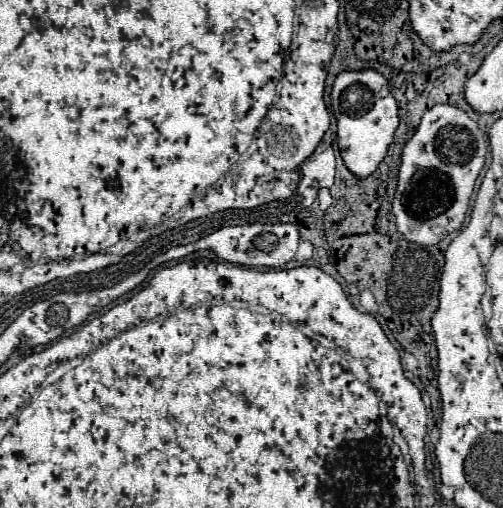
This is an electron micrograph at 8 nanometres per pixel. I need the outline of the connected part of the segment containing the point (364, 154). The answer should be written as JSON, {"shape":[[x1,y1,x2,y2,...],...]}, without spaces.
{"shape":[[373,68,343,70,333,82,331,108,337,118,339,152,345,166,359,178,373,174,385,158,399,126,398,104,391,96,389,82]]}

